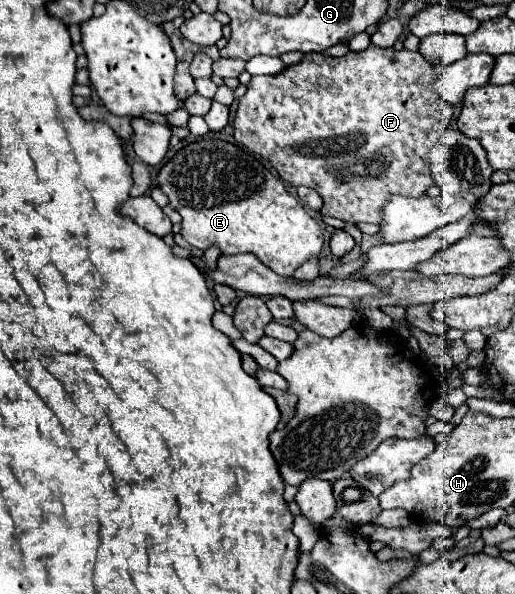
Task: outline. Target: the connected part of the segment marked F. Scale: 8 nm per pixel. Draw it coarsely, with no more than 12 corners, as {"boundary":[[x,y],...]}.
{"boundary":[[370,45],[253,76],[234,139],[326,217],[432,185],[440,65]]}

